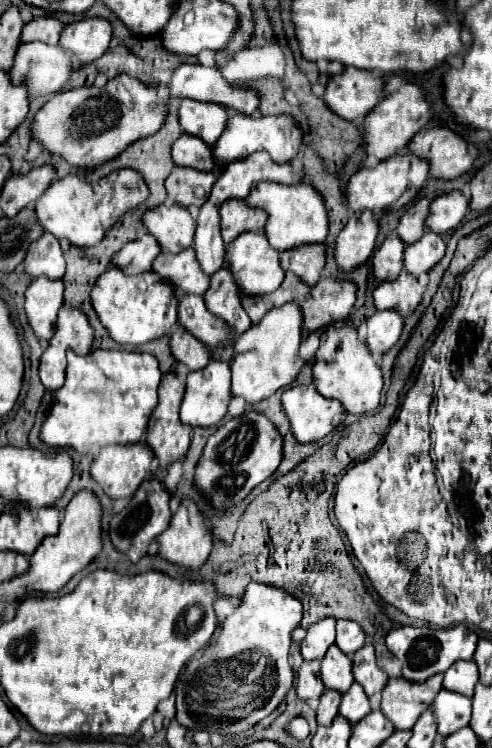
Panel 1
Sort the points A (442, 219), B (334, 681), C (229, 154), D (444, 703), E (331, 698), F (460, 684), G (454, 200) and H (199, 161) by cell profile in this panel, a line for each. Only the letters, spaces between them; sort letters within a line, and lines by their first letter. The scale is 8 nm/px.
A G
B
C
D
E
F
H

